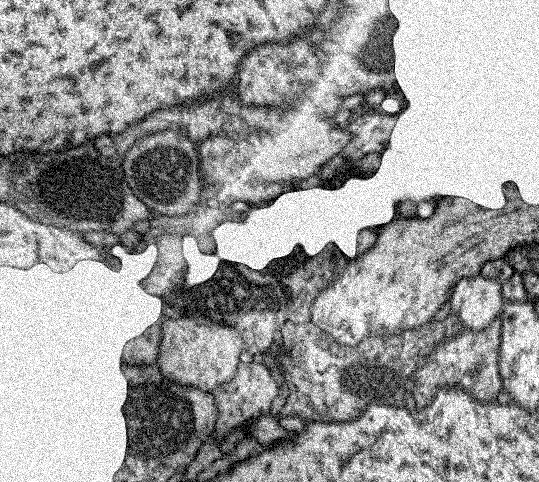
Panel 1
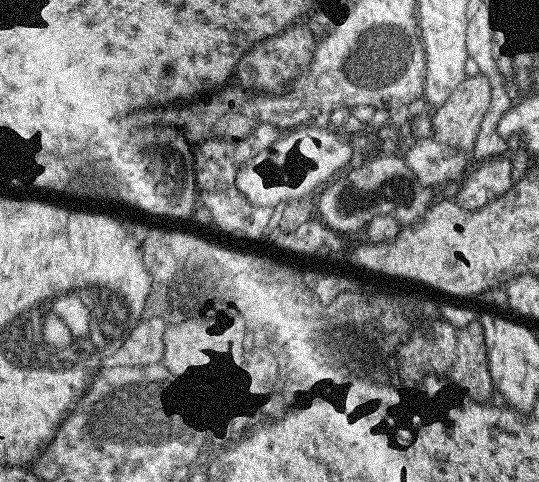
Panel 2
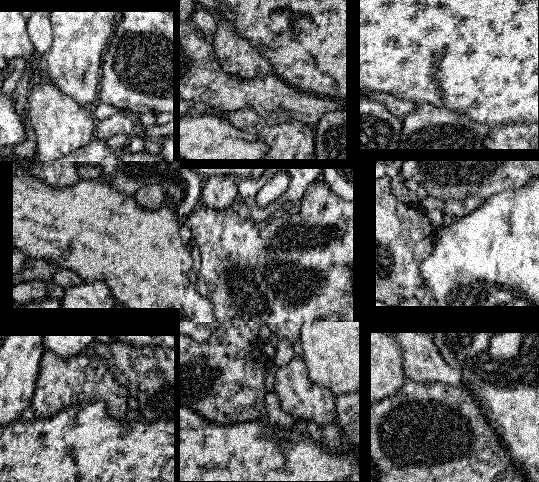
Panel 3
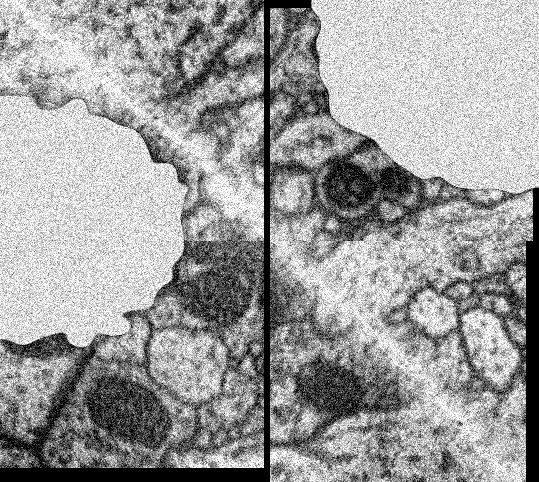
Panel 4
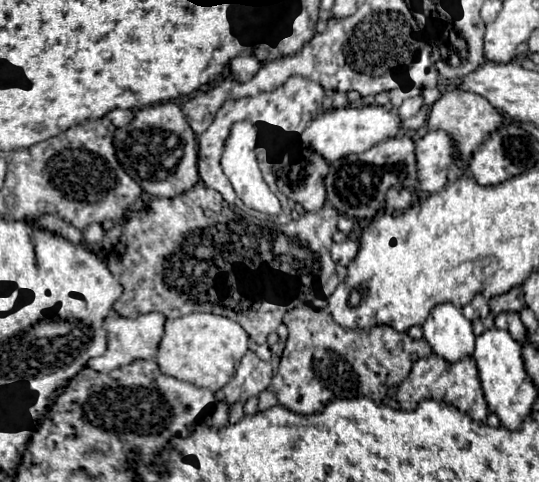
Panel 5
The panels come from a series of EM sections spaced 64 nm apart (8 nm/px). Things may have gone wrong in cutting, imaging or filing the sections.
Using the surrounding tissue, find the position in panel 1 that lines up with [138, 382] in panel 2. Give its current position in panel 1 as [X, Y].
[134, 381]

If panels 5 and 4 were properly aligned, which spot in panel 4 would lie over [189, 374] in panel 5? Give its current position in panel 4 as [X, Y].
[175, 384]

